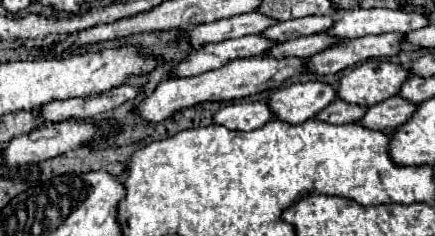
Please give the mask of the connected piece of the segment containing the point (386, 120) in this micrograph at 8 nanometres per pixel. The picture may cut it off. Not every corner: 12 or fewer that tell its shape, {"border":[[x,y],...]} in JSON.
{"border":[[392,96],[368,108],[362,126],[382,132],[400,128],[418,104]]}

